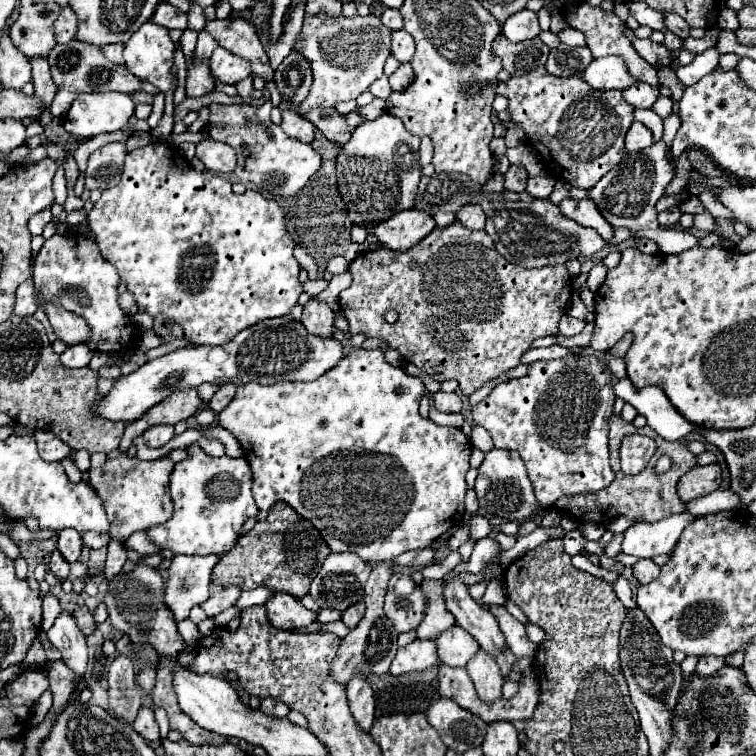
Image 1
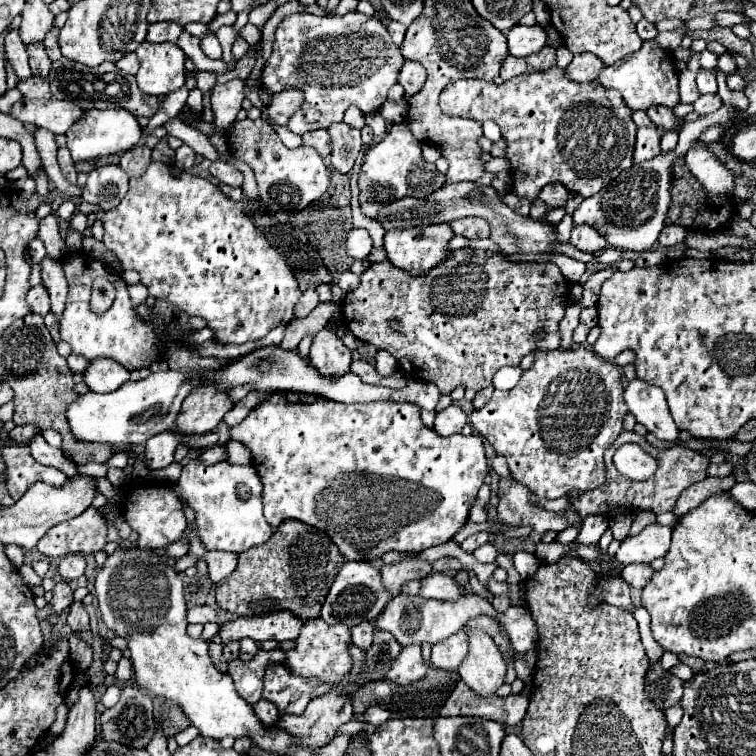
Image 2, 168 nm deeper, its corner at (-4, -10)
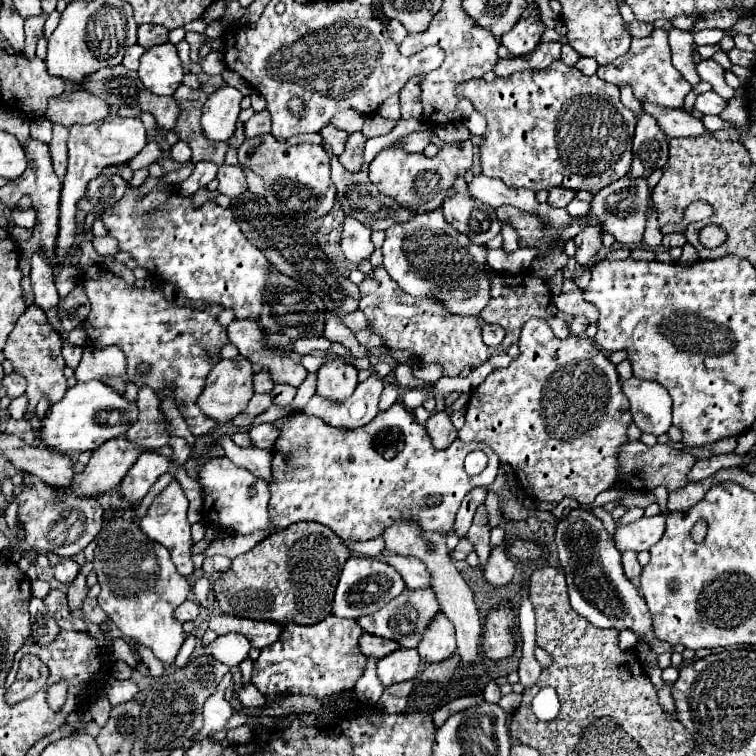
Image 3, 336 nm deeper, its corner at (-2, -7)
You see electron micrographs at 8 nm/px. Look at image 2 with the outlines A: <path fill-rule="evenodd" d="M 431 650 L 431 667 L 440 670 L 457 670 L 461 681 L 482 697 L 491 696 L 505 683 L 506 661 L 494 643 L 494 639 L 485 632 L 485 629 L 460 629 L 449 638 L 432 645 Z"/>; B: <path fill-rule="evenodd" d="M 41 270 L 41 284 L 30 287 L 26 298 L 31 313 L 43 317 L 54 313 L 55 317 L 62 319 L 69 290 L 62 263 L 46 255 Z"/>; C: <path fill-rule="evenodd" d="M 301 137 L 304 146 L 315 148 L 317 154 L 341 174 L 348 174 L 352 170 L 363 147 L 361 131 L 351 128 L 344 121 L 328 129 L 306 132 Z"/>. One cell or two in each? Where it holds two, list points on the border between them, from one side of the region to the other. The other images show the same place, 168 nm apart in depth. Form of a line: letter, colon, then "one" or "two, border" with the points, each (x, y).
A: two, border (465, 630), (467, 652), (457, 669)
B: two, border (41, 283), (48, 295), (51, 312)
C: two, border (327, 129), (331, 142), (329, 162)

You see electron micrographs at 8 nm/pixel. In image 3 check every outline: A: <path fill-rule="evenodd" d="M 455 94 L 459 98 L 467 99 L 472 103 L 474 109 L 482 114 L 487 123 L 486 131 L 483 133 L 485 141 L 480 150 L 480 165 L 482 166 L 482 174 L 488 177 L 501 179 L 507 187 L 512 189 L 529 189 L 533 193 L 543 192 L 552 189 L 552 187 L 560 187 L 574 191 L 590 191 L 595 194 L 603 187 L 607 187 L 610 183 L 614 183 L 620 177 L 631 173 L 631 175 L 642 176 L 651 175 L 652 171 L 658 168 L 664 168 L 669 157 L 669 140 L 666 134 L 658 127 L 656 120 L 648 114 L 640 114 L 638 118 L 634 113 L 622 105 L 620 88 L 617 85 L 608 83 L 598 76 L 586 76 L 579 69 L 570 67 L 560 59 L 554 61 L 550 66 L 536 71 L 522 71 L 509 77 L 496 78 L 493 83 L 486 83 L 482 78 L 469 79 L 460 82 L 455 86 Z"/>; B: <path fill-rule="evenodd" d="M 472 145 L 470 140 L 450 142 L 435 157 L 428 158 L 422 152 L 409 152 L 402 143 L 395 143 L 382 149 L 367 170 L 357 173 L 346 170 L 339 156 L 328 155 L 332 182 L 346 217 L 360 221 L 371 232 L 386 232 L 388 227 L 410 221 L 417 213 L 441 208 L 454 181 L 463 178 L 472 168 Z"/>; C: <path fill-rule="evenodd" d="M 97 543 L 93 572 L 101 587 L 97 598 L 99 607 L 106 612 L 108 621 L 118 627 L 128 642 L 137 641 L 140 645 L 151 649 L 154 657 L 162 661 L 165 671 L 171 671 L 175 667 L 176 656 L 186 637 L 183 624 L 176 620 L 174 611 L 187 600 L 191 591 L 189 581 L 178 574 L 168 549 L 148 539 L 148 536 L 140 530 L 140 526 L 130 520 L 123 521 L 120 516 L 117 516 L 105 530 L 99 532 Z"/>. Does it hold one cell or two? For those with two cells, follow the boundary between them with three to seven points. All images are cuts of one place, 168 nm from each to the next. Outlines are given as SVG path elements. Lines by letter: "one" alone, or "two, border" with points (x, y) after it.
A: two, border (637, 118), (632, 137), (632, 157), (629, 172)
B: two, border (367, 170), (369, 180), (383, 194), (406, 206), (412, 207), (417, 212)
C: one

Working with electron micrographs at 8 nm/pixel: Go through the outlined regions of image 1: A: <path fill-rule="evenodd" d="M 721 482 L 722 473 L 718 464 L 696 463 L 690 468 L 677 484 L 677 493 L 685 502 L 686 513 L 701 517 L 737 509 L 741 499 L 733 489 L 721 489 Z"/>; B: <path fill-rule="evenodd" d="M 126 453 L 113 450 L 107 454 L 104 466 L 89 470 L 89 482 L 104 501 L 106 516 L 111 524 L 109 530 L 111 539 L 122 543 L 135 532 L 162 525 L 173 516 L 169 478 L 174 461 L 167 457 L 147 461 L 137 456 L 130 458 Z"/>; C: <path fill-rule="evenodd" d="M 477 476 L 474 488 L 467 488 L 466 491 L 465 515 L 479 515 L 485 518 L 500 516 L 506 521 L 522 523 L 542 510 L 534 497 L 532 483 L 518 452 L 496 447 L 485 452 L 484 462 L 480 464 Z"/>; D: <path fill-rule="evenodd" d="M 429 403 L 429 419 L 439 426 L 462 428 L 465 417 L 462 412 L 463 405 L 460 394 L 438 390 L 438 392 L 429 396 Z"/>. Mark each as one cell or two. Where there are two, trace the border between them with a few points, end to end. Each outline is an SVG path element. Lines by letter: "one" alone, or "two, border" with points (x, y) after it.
A: two, border (719, 488), (715, 488), (710, 493), (685, 503)
B: one
C: two, border (474, 488), (478, 501), (477, 514)
D: two, border (430, 396), (432, 404), (439, 411), (461, 412)

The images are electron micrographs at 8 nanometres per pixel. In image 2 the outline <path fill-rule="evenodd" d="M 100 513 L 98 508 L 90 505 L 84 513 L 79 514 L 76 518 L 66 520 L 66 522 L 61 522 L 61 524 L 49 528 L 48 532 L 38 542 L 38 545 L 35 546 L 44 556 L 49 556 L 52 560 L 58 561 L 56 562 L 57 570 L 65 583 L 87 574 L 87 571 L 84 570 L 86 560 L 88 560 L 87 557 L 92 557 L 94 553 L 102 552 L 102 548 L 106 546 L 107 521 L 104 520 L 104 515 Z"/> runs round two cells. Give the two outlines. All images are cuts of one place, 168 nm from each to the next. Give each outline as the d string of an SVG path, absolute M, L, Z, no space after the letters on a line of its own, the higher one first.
M90 505L76 518L49 528L35 547L54 561L61 560L67 554L92 557L94 553L102 552L107 544L108 528L104 515L100 513L98 508Z
M67 554L67 556L58 560L58 562L56 562L57 570L60 576L62 576L63 581L68 583L87 574L87 571L84 570L84 568L86 568L86 560L88 560L88 558L80 554Z

